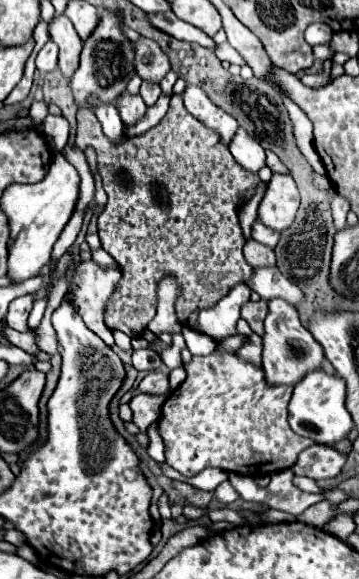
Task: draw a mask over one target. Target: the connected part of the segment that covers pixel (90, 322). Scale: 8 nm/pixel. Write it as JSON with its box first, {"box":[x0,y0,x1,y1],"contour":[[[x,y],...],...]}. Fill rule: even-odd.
{"box":[70,261,120,345],"contour":[[[82,261],[76,265],[74,279],[70,281],[70,293],[78,307],[86,327],[92,329],[106,345],[114,345],[114,337],[104,323],[104,303],[112,297],[114,287],[120,281],[118,269],[98,267],[94,261]]]}

